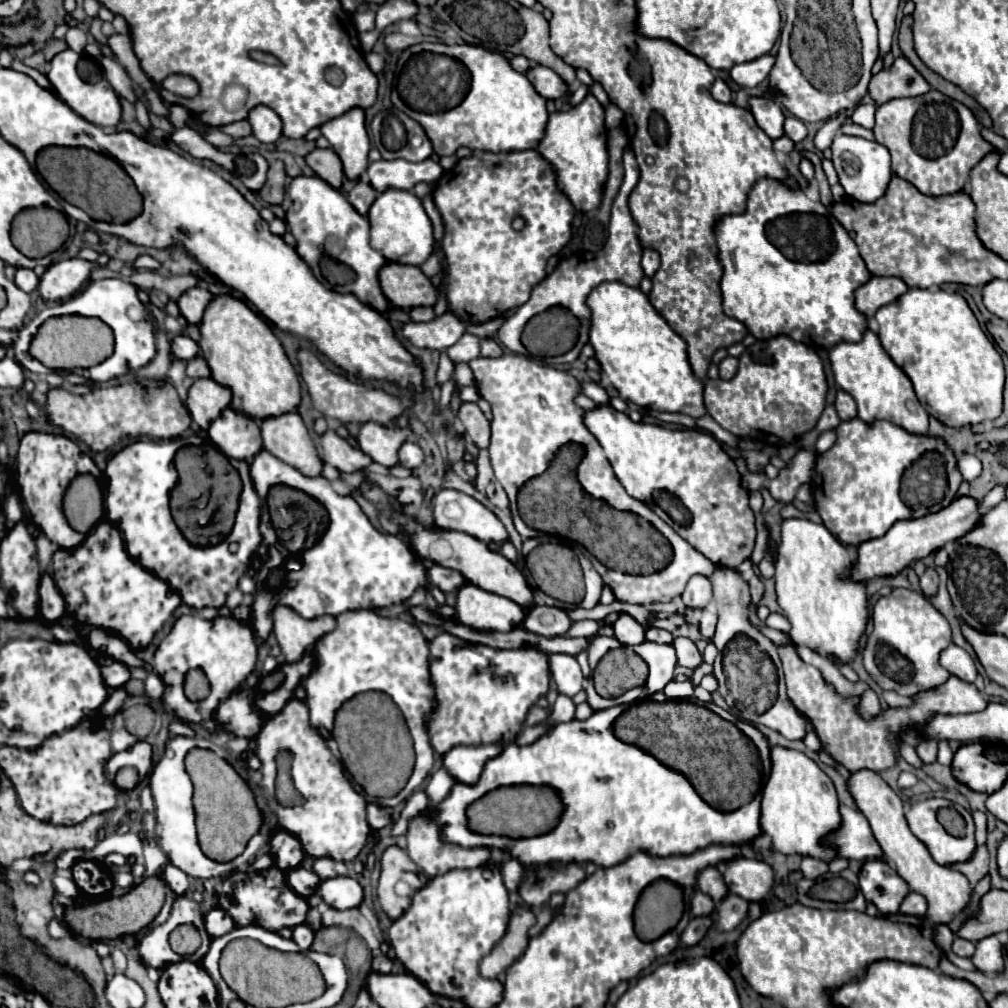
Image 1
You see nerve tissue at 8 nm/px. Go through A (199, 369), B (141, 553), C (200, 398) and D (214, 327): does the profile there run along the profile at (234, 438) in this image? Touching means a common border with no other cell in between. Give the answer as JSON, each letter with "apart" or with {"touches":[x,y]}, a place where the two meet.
{"A":"apart","B":{"touches":[238,459]},"C":{"touches":[217,417]},"D":{"touches":[243,414]}}

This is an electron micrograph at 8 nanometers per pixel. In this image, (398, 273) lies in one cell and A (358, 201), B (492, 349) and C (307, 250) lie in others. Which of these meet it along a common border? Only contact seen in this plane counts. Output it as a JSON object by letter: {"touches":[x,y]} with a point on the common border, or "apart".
{"A":"apart","B":"apart","C":{"touches":[381,286]}}

